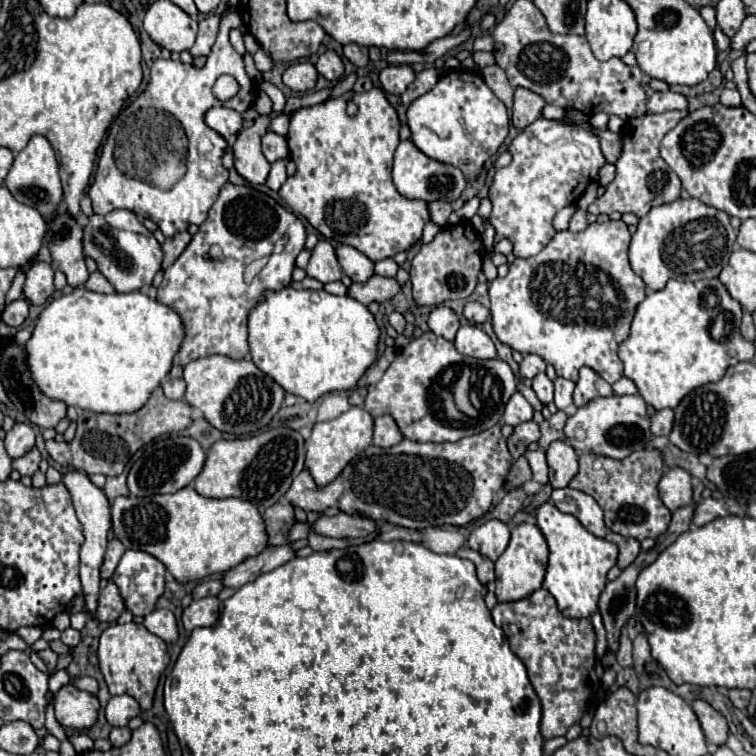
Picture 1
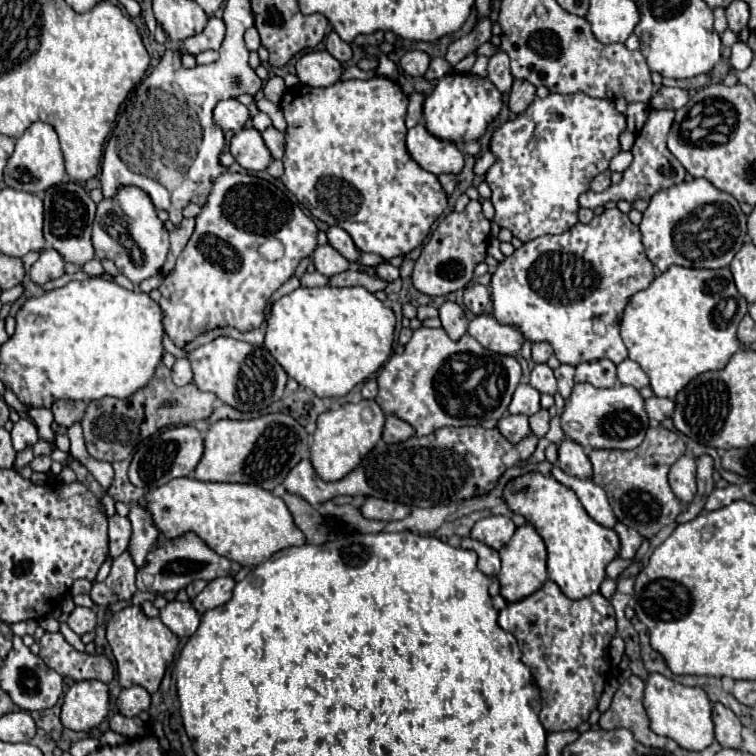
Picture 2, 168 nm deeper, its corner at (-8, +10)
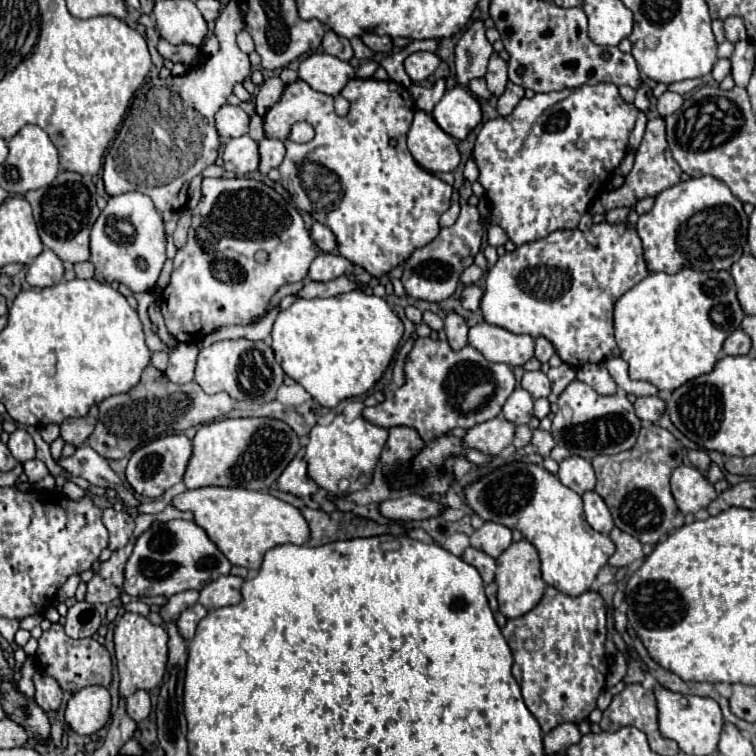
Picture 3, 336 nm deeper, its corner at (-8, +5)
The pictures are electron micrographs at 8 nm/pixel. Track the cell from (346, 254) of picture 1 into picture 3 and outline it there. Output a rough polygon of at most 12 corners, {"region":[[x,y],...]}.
{"region":[[314,223],[312,233],[324,253],[338,253],[336,237],[326,225]]}

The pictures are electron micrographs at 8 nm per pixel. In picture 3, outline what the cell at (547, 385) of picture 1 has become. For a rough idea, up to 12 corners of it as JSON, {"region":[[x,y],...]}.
{"region":[[526,371],[522,387],[534,397],[548,397],[550,379],[542,371]]}

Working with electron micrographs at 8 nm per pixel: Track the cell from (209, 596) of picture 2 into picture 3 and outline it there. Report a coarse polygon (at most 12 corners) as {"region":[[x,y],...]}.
{"region":[[222,575],[200,591],[212,611],[240,601],[244,579]]}

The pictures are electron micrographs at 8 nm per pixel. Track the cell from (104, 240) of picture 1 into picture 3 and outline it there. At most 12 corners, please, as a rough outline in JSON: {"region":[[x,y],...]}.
{"region":[[140,191],[110,197],[90,231],[96,277],[150,291],[164,221]]}

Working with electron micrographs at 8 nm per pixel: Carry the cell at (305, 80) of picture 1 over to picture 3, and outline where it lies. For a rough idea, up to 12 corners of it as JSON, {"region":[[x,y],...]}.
{"region":[[328,53],[300,63],[298,79],[336,97],[354,67]]}

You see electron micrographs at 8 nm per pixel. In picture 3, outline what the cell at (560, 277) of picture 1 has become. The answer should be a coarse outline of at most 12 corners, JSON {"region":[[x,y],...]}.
{"region":[[628,221],[504,253],[486,323],[576,367],[620,357],[614,303],[648,277]]}

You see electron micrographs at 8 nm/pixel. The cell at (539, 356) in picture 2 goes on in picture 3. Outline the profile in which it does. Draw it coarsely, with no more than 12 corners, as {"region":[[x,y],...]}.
{"region":[[536,339],[534,357],[548,363],[556,351],[548,339]]}

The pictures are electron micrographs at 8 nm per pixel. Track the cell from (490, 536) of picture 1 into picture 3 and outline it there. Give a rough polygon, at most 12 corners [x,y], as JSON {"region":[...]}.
{"region":[[486,521],[470,535],[476,547],[496,559],[512,543],[512,531]]}

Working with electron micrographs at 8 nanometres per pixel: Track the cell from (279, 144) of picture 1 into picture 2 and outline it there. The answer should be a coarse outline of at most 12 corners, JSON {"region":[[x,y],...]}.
{"region":[[274,126],[262,132],[272,158],[284,156],[284,134]]}

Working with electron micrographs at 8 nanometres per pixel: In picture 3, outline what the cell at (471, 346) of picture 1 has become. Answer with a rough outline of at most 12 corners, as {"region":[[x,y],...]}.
{"region":[[486,321],[468,343],[488,361],[510,367],[534,355],[534,339]]}

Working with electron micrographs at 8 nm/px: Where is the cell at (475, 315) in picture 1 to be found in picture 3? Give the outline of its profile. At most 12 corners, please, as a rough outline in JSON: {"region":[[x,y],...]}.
{"region":[[478,285],[464,287],[464,309],[478,311],[482,289]]}

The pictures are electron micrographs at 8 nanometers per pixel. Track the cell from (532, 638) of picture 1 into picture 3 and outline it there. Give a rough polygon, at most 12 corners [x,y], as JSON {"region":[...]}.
{"region":[[554,587],[506,621],[512,675],[544,733],[596,709],[600,593]]}

